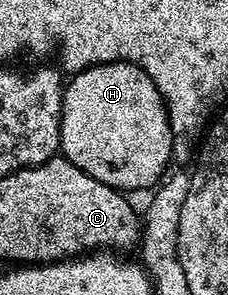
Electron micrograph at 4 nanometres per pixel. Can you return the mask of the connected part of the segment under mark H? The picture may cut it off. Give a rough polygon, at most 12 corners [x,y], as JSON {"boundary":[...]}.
{"boundary":[[119,60],[67,81],[60,152],[125,194],[173,159],[168,108]]}

